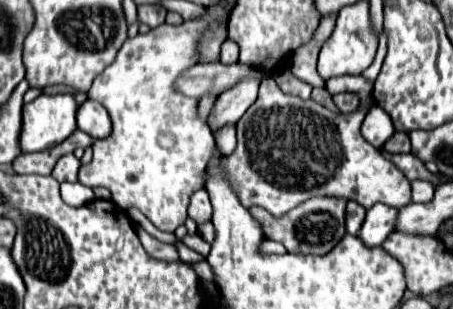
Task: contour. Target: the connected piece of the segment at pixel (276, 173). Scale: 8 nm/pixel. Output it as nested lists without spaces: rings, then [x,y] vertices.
[[[349,75],[329,79],[327,89],[331,93],[347,91],[359,95],[359,107],[349,115],[331,113],[311,99],[303,101],[299,97],[285,95],[271,77],[261,81],[257,101],[247,109],[241,121],[237,121],[237,149],[229,157],[225,157],[225,161],[221,161],[221,165],[225,165],[225,173],[229,173],[229,181],[233,181],[233,191],[237,193],[237,197],[241,197],[241,203],[245,207],[259,205],[273,213],[273,217],[283,217],[311,197],[343,197],[357,201],[365,209],[373,207],[375,203],[385,203],[395,209],[411,203],[411,185],[407,177],[391,161],[387,161],[379,153],[379,149],[367,143],[359,131],[369,103],[373,103],[373,83],[365,77]]]

